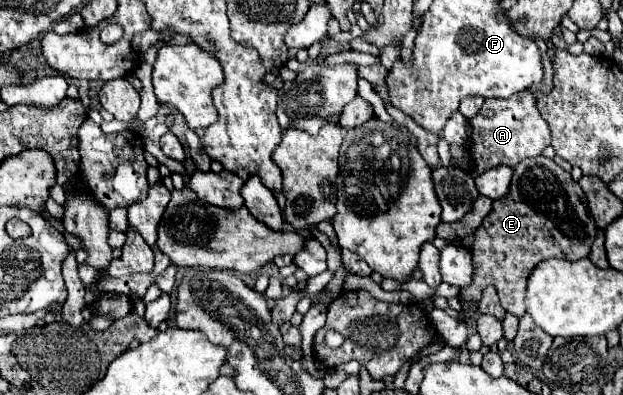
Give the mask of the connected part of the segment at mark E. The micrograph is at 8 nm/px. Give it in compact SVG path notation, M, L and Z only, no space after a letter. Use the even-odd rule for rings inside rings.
M535 156L535 158L527 158L527 160L519 162L517 166L513 166L513 178L511 178L509 192L503 198L493 202L491 214L487 214L487 218L483 218L481 226L475 230L473 236L475 236L475 240L473 240L471 252L473 252L475 276L473 276L471 286L461 290L461 298L467 304L471 304L471 308L467 310L467 318L477 312L475 304L479 302L481 290L487 284L495 286L495 290L499 292L501 306L509 314L523 318L523 314L525 314L525 284L527 284L527 276L531 274L531 270L547 258L561 258L561 256L567 260L587 258L589 248L597 236L597 226L595 226L591 212L587 210L585 192L571 178L571 174L565 172L563 168L559 168L553 160L549 160L545 156Z

